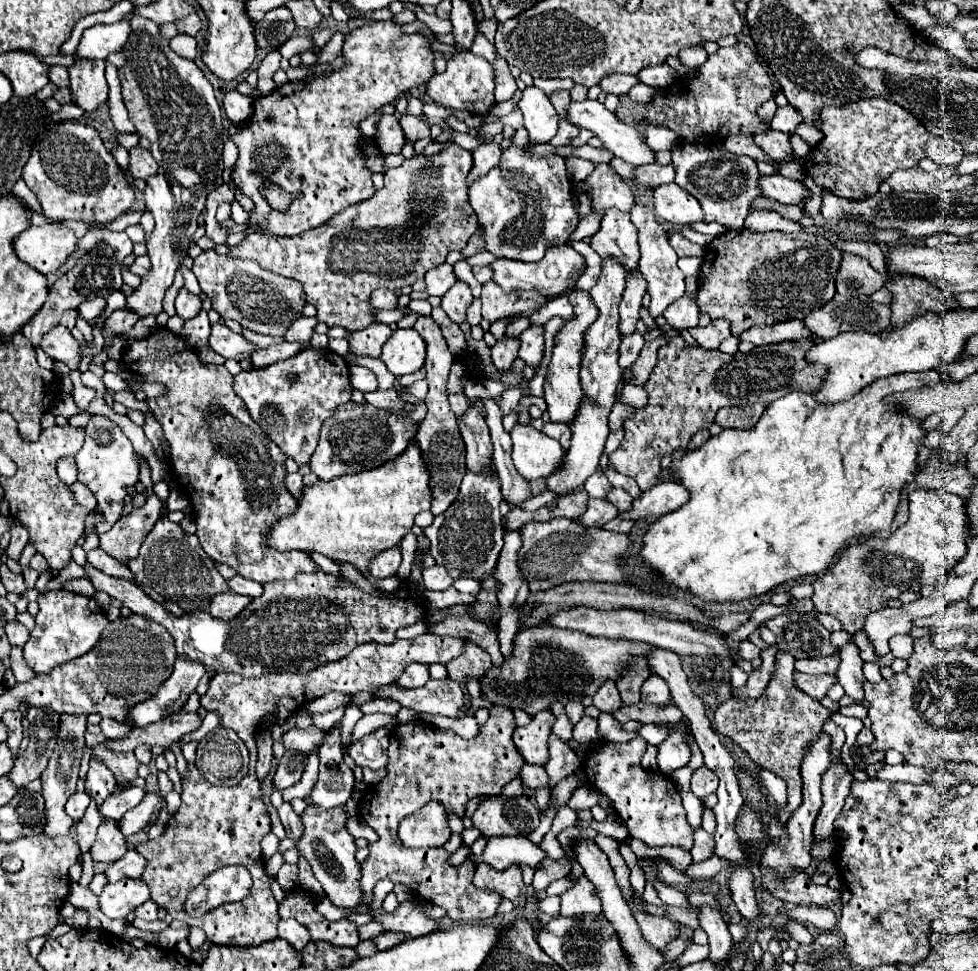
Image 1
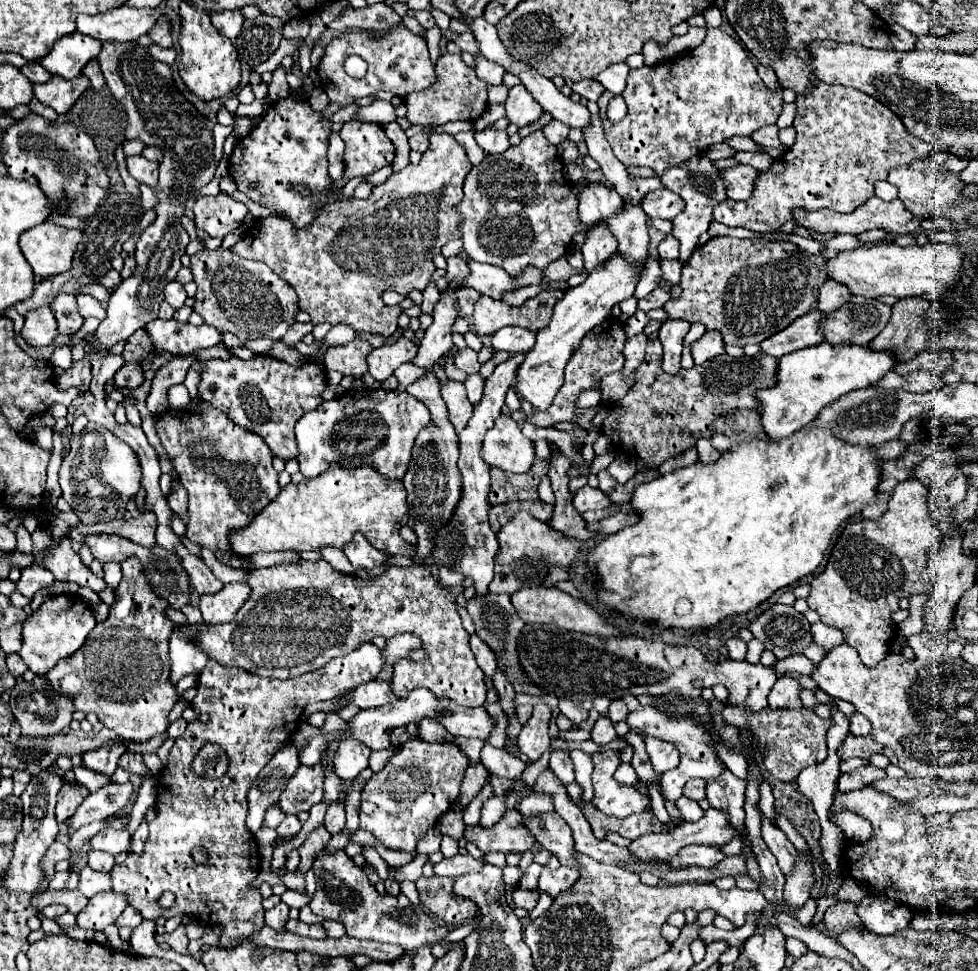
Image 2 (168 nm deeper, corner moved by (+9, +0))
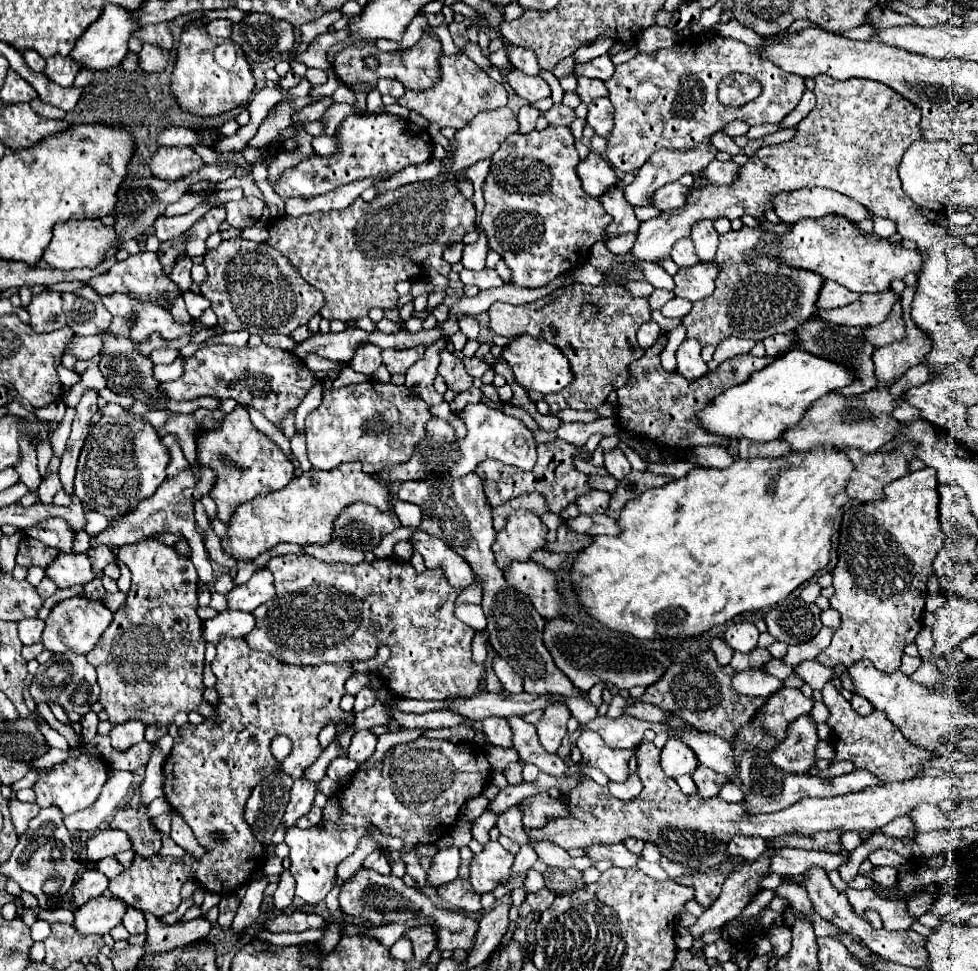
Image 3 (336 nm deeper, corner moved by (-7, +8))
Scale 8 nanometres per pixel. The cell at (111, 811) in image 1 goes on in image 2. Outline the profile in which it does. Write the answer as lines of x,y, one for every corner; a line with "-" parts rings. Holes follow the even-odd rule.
130,782
110,784
110,786
104,786
92,794
88,794
84,798
84,802
78,806
78,810
74,812
74,816
66,820
68,830
76,832
84,824
118,816
126,808
130,796
132,796

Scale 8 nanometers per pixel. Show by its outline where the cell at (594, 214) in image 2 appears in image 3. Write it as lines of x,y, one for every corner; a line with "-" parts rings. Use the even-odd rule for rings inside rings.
590,152
584,160
578,162
576,174
580,176
584,192
588,192
594,198
600,198
608,188
612,188
618,182
618,176
614,168
596,152

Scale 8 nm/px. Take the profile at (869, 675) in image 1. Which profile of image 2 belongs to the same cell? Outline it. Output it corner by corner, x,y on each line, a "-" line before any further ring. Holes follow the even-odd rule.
918,480
902,482
894,488
888,502
888,512
880,520
852,522
842,530
834,544
826,570
810,582
812,590
808,596
808,606
820,614
820,620
824,624
842,630
846,636
846,644
856,648
860,660
872,668
888,654
890,642
896,636
896,626
890,614
898,610
898,600
904,596
930,592
930,578
928,572
924,572
924,560
928,558
930,550
940,544
940,540
940,530
936,528
936,520
930,518
928,510
928,488

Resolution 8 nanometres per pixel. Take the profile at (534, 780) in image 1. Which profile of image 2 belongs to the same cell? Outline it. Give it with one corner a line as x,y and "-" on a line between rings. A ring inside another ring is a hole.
486,744
482,748
480,760
488,768
490,774
496,774
496,776
502,776
502,778
512,778
512,780
520,778
524,768
526,768
526,764
520,758
514,758
504,748
498,750
498,748
490,746
490,744

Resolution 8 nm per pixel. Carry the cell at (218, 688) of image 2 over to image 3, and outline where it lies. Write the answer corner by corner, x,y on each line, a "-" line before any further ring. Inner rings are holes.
222,638
216,644
216,658
212,660
212,672
216,674
216,690
220,692
220,704
216,704
218,722
204,720
198,726
186,724
178,728
180,742
174,742
170,756
166,758
162,772
164,772
164,792
170,806
186,820
192,828
198,842
204,846
206,854
198,862
184,862
184,858
134,858
132,868
122,872
118,878
110,882
110,892
120,896
128,906
138,910
148,910
154,916
164,916
174,912
180,906
180,888
186,878
196,878
198,884
214,894
232,896
236,890
250,880
250,876
262,868
266,850
260,842
254,840
252,830
244,820
244,808
254,786
276,770
298,780
304,770
314,764
320,756
318,734
326,724
344,724
346,730
354,726
354,712
344,712
340,708
340,698
346,694
344,682
352,676
350,664
318,664
318,666
296,666
286,664
270,654
252,650
244,638
-
274,734
284,734
292,740
292,752
286,760
276,762
270,752
270,742
-
220,830
226,834
226,844
218,844
212,840
212,832

